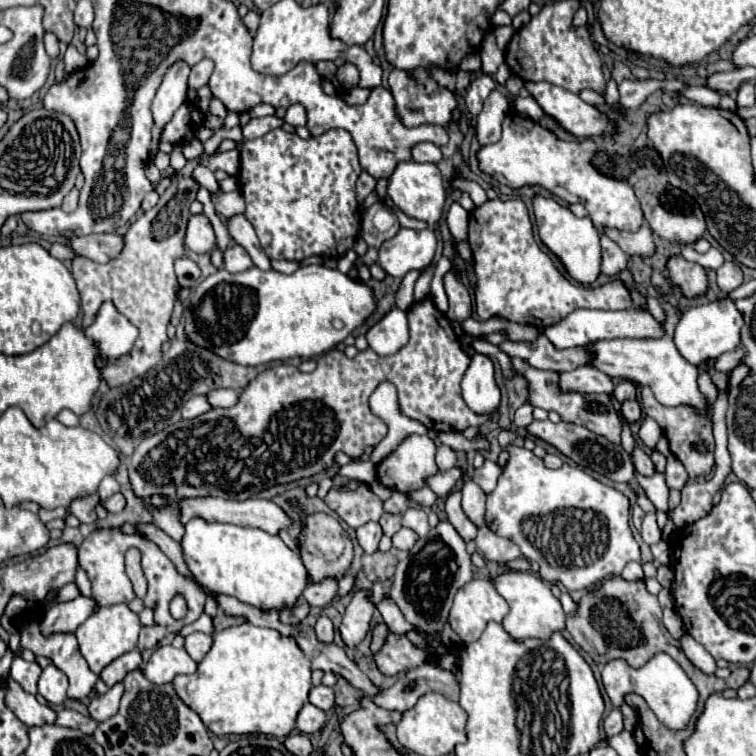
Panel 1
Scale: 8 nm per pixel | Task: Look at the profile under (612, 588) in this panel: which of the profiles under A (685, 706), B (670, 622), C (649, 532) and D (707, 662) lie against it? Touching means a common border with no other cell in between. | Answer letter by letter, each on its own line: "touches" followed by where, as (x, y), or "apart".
A: touches (673, 660)
B: touches (667, 628)
C: apart
D: touches (691, 661)

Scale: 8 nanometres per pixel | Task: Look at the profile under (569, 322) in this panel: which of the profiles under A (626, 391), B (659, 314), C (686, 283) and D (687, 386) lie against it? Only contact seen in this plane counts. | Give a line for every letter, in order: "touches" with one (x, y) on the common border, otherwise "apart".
A: apart
B: touches (654, 319)
C: apart
D: touches (629, 337)

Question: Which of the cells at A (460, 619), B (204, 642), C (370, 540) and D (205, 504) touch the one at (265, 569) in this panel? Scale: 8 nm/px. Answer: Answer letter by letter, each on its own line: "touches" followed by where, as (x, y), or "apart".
A: apart
B: apart
C: apart
D: touches (232, 523)

